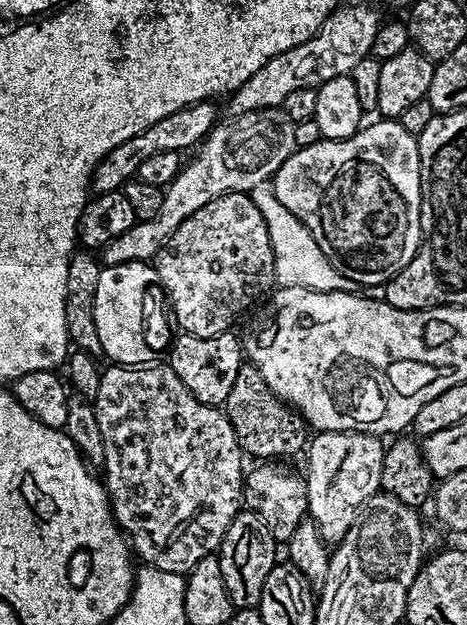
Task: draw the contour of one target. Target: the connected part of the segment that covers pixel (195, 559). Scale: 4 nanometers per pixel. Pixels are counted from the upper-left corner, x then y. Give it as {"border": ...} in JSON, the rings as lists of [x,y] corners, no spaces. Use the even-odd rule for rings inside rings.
{"border":[[[120,363],[110,364],[101,375],[99,391],[96,397],[92,398],[95,419],[99,419],[99,432],[103,435],[103,455],[105,464],[103,466],[103,485],[107,490],[108,504],[113,504],[113,517],[116,528],[120,529],[127,538],[132,552],[137,553],[142,558],[144,564],[153,565],[159,571],[171,571],[172,573],[188,574],[190,569],[199,563],[199,559],[216,554],[221,548],[221,540],[227,535],[231,523],[237,517],[239,510],[243,505],[243,468],[241,469],[241,460],[243,454],[239,443],[235,439],[235,431],[231,423],[225,418],[224,412],[220,408],[199,403],[187,387],[183,387],[183,379],[171,371],[168,364],[149,363],[144,367],[134,367]]]}

